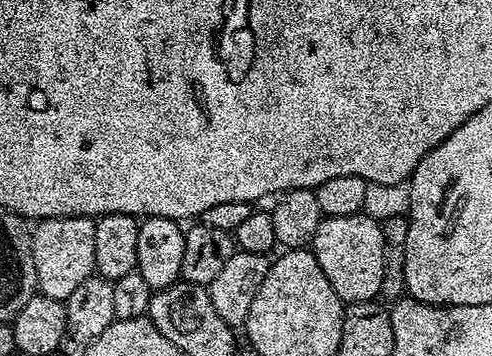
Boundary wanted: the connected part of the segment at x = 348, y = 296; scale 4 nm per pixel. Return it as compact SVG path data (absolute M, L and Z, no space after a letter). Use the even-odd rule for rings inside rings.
M364 213L322 218L319 229L315 229L311 250L319 261L319 269L323 269L327 281L331 281L331 289L335 289L342 303L362 303L368 299L376 300L380 296L385 242L378 220Z

